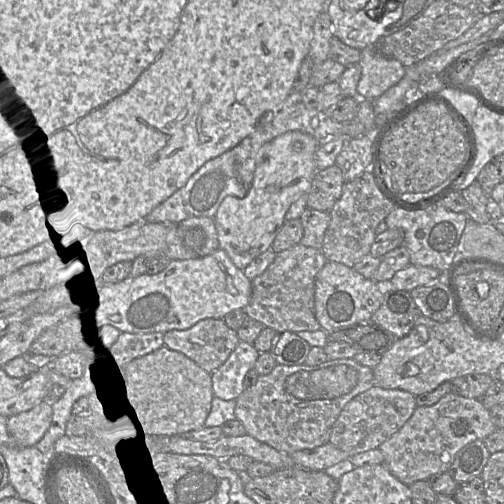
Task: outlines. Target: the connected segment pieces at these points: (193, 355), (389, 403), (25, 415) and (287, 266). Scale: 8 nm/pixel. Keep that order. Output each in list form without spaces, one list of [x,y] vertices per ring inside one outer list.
[[[207,318],[185,330],[164,333],[164,345],[178,351],[208,373],[220,367],[238,345],[240,339],[223,319]]]
[[[374,385],[352,398],[335,421],[329,443],[349,456],[377,448],[396,433],[416,409],[415,396],[399,389],[385,389]]]
[[[43,400],[32,409],[7,418],[7,431],[18,447],[35,446],[52,422],[52,403]]]
[[[301,243],[277,253],[268,268],[251,281],[252,294],[243,309],[246,316],[277,333],[321,329],[314,315],[315,280],[326,262],[320,249],[306,247]]]

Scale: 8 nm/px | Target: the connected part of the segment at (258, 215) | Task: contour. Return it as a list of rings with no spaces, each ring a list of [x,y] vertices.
[[[300,131],[286,132],[265,143],[257,154],[257,167],[247,194],[243,198],[227,196],[221,202],[214,216],[219,248],[227,253],[238,269],[243,271],[254,258],[271,248],[277,233],[285,222],[289,207],[301,194],[309,190],[317,172],[315,154],[320,143],[313,136]]]

